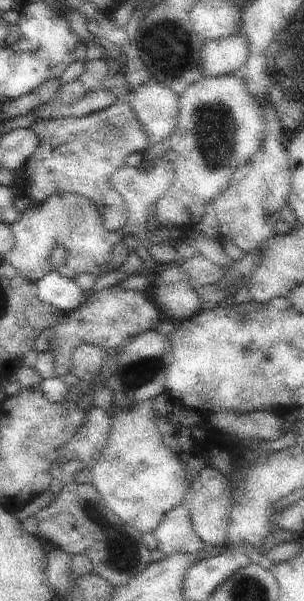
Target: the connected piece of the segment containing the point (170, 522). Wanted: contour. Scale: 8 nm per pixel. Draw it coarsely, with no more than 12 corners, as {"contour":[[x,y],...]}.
{"contour":[[188,503],[164,515],[154,531],[158,549],[202,553],[204,543],[194,533]]}

